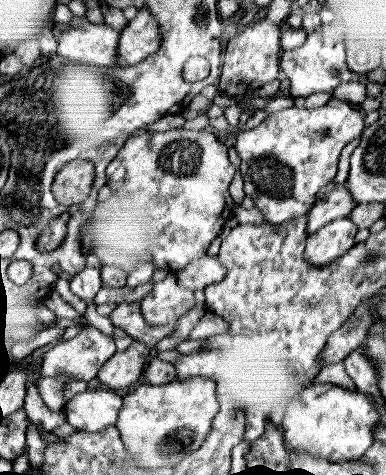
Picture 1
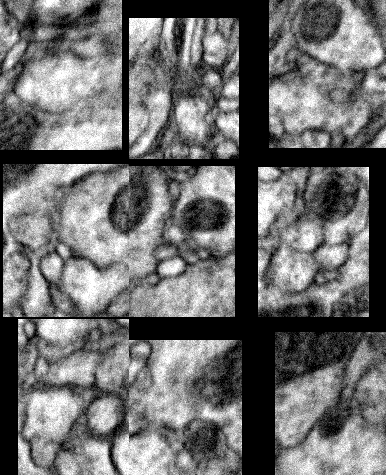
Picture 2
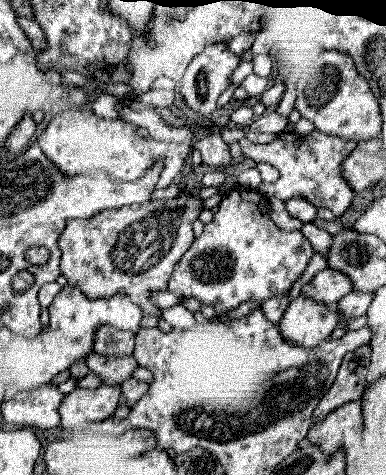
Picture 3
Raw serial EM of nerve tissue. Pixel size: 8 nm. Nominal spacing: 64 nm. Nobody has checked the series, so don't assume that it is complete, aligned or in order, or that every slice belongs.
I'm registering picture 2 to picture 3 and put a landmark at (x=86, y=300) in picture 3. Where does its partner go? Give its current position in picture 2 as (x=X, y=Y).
(x=93, y=267)

